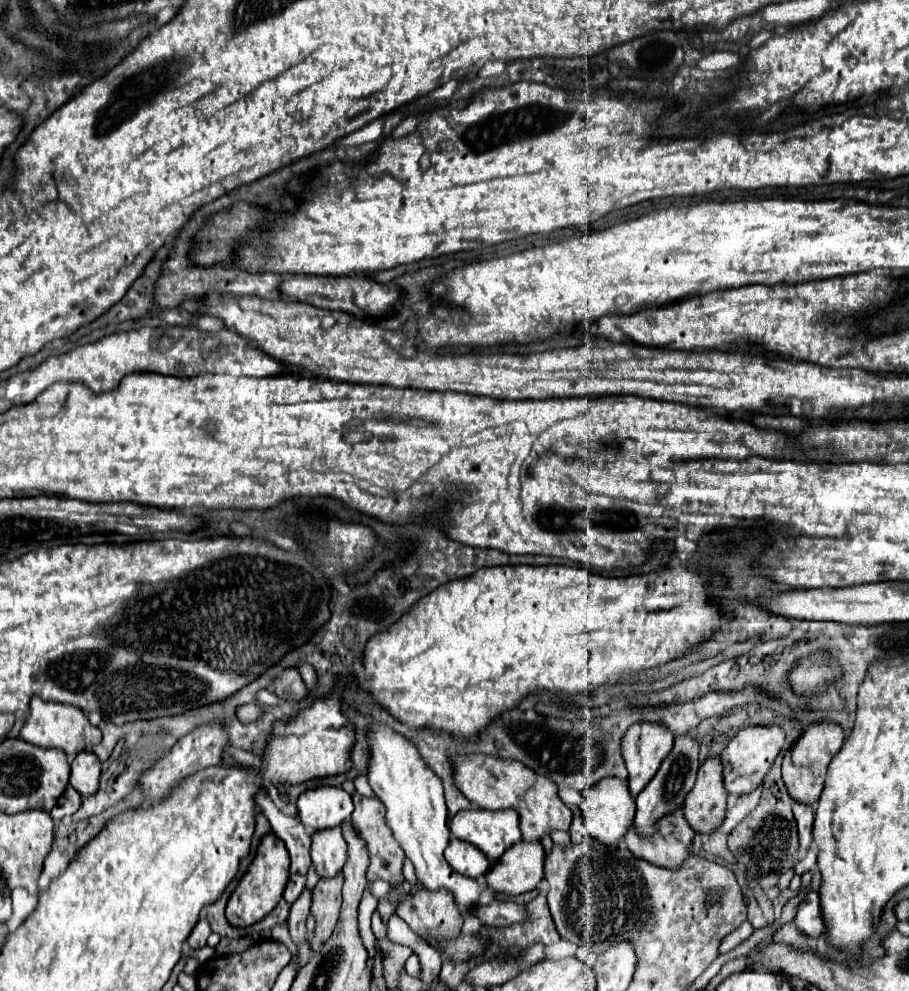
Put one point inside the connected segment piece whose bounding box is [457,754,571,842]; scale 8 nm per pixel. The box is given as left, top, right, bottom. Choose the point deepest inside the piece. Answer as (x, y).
(490, 783)

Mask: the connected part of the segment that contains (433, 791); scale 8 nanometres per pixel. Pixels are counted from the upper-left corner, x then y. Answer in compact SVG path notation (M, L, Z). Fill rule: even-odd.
M377 726L369 732L367 738L371 746L371 764L367 774L369 784L375 796L385 804L385 824L393 832L393 838L401 844L405 856L413 862L417 880L433 892L449 890L461 916L471 914L475 906L481 906L479 896L483 894L483 890L487 890L487 886L479 884L473 878L457 874L443 856L443 850L449 844L449 828L445 824L447 806L443 800L441 780L425 766L417 748L413 748L413 744L409 744L403 736L395 734L391 728Z

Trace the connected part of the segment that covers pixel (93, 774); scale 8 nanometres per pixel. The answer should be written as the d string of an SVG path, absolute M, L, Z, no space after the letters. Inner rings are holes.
M81 752L81 756L75 756L71 762L71 780L69 784L83 796L91 796L99 788L99 774L101 774L101 762L93 752Z

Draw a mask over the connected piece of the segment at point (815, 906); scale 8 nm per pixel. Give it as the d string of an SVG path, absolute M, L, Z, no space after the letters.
M809 892L795 914L795 924L797 928L811 938L817 938L823 934L825 926L823 926L823 918L821 918L821 908L819 908L819 894L817 892Z

